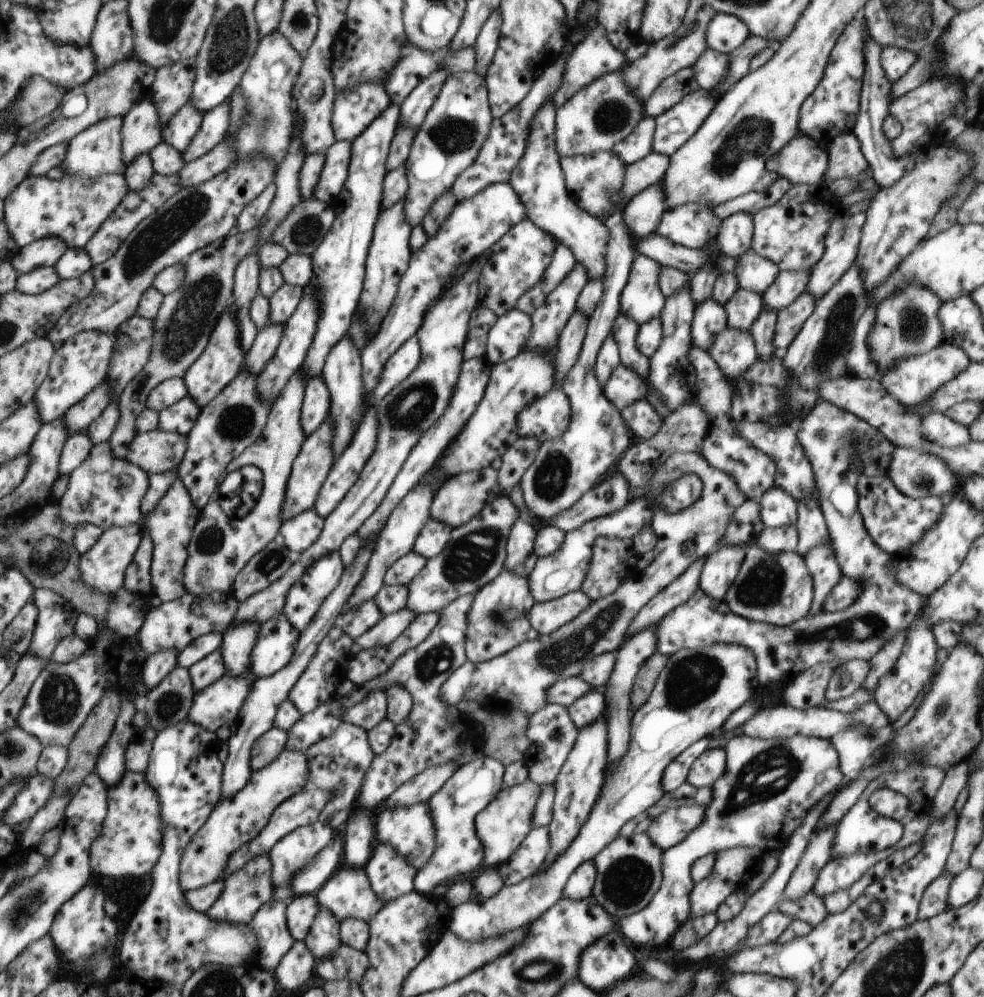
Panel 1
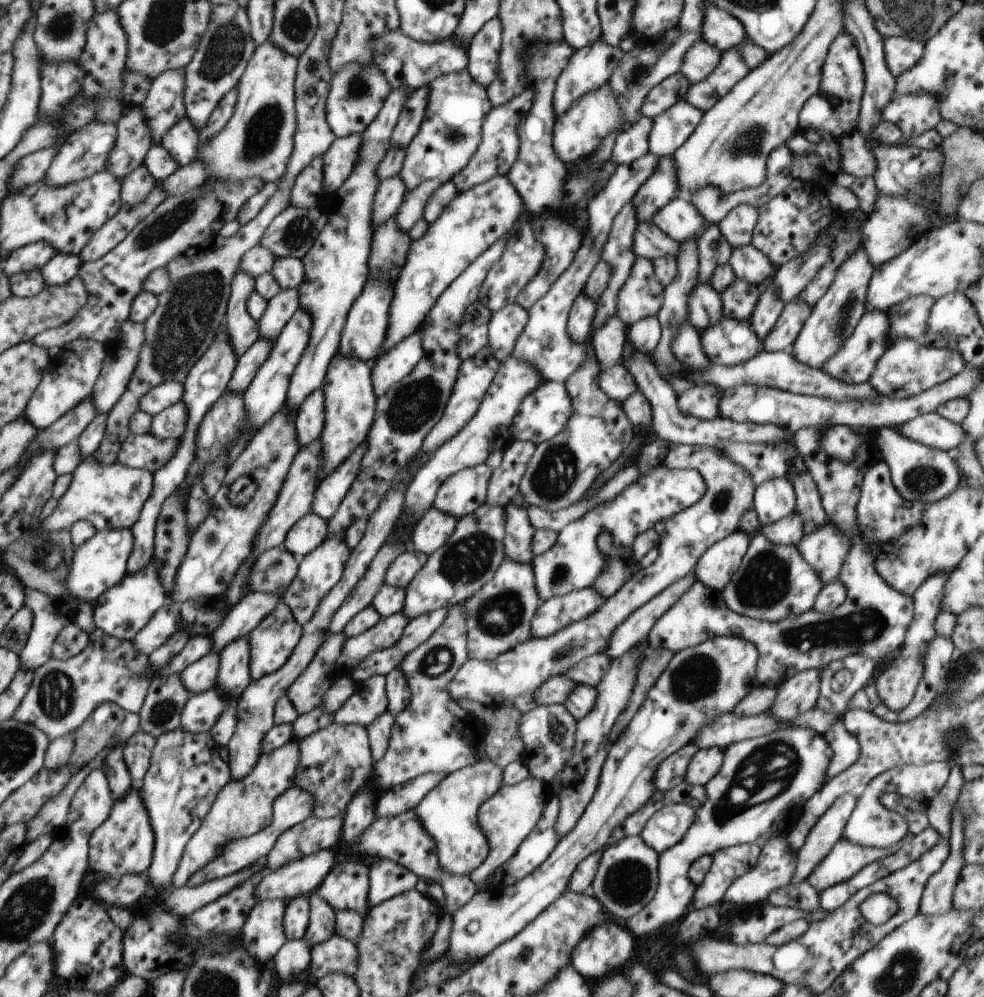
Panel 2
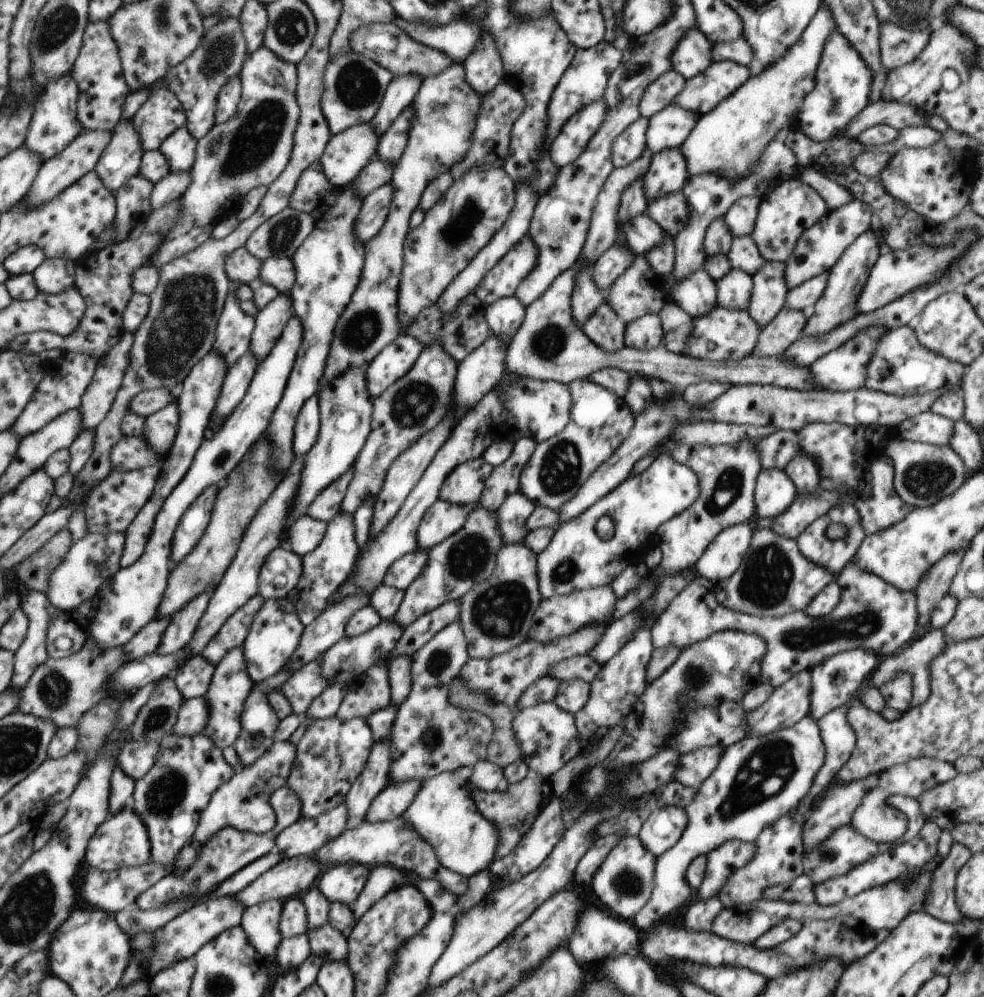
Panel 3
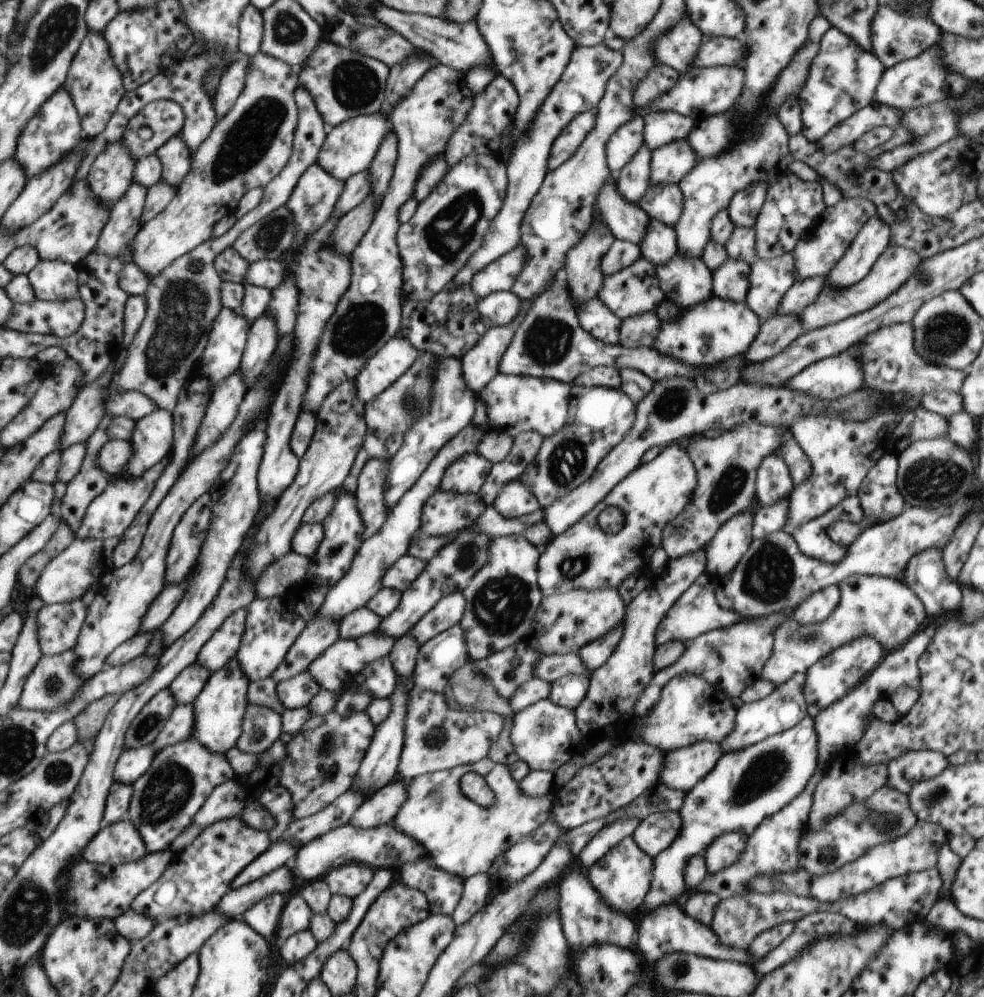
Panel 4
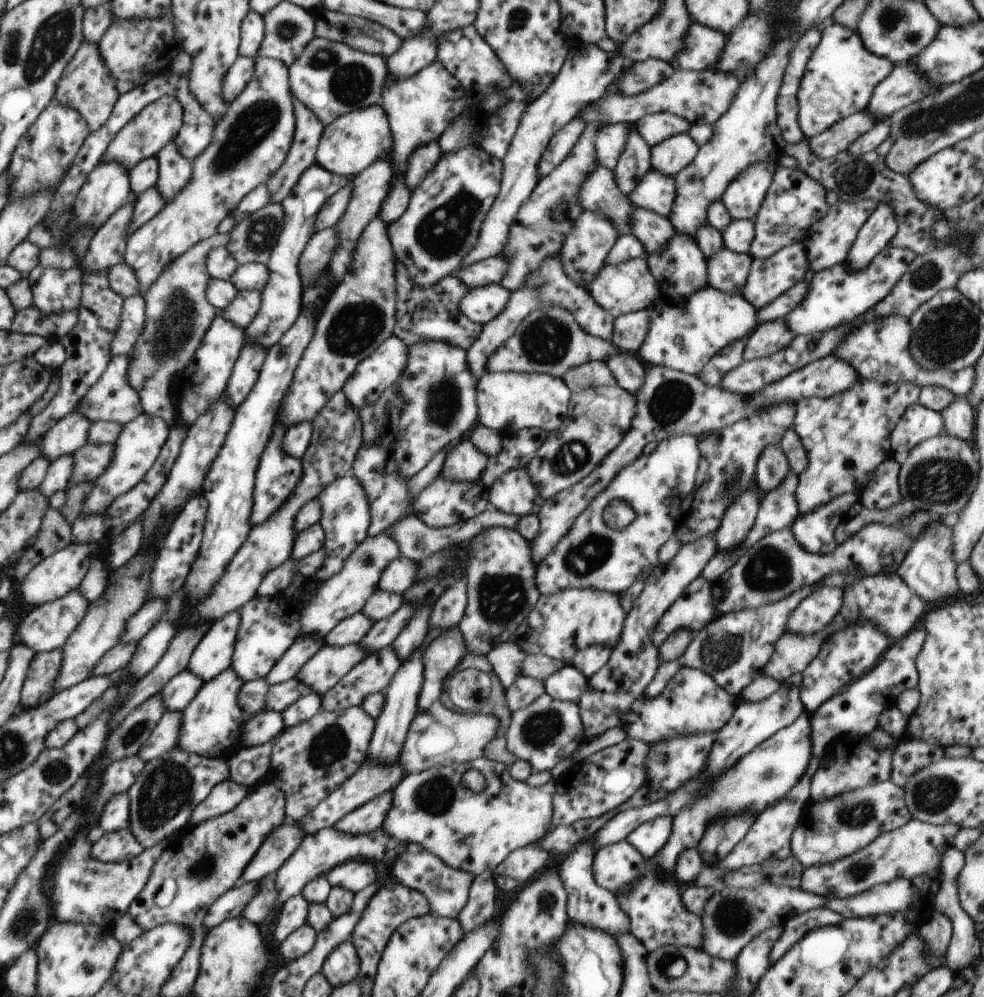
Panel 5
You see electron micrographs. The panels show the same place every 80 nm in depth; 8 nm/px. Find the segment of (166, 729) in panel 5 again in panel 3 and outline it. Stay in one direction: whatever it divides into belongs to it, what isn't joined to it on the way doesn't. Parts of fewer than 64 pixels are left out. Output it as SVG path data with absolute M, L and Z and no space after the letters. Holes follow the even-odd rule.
M205 696L185 699L178 711L173 732L180 736L194 736L207 727L210 709Z

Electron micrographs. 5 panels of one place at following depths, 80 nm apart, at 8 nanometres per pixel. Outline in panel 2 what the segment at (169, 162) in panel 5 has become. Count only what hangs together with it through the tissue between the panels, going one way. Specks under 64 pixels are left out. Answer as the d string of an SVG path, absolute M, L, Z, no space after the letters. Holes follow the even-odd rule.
M182 117L161 138L161 145L175 158L178 166L186 166L198 158L199 132L188 117Z

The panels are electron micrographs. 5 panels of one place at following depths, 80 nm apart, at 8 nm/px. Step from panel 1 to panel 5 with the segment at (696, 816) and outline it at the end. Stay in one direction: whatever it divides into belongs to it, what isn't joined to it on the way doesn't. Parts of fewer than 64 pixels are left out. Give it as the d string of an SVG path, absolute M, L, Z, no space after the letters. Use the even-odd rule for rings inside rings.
M658 816L650 822L643 822L626 839L644 855L645 859L650 859L668 842L672 831L672 818Z

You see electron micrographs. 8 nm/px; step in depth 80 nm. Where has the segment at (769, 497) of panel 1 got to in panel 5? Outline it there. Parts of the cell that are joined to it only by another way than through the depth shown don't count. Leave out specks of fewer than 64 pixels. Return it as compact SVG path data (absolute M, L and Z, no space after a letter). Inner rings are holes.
M766 448L758 457L755 484L762 492L776 490L791 470L789 460L781 448Z

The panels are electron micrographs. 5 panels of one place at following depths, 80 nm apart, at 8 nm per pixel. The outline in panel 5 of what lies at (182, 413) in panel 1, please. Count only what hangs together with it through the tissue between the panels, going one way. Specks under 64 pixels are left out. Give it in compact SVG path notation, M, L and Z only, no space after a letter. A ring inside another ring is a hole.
M142 413L130 422L123 424L122 432L115 440L115 457L112 464L95 480L95 487L87 494L83 502L83 514L104 512L105 508L122 493L128 492L136 483L139 483L150 467L156 462L161 448L168 438L170 427L163 418Z

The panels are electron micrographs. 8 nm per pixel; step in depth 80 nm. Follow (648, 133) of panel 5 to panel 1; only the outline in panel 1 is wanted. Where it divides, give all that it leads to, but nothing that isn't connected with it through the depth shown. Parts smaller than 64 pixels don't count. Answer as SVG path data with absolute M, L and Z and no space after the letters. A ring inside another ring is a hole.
M698 89L655 118L652 150L671 157L686 144L714 110L716 100L706 89Z

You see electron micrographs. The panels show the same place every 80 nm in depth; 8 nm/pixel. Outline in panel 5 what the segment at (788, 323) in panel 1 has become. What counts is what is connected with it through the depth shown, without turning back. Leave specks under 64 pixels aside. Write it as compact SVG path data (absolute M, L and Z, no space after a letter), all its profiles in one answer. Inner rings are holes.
M784 320L760 322L745 344L744 358L751 361L773 355L788 348L794 337Z

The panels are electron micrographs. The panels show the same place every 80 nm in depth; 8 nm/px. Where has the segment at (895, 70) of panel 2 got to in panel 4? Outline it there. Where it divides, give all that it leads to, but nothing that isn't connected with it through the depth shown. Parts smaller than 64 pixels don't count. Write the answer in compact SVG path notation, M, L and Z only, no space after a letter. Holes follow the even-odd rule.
M879 6L871 24L873 54L885 69L889 69L899 62L916 58L934 43L938 43L942 33L939 26L928 17L922 15L911 17L905 13L896 12L890 7Z

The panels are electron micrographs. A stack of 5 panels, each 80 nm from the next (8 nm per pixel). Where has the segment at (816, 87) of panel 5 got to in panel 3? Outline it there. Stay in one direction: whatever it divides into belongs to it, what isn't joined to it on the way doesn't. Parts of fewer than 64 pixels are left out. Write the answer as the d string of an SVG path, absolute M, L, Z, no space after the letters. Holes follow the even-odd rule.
M837 30L826 39L815 76L814 92L810 92L810 96L806 96L806 100L802 101L797 112L795 128L810 140L819 143L839 137L847 130L850 121L866 108L869 104L873 76L858 51Z

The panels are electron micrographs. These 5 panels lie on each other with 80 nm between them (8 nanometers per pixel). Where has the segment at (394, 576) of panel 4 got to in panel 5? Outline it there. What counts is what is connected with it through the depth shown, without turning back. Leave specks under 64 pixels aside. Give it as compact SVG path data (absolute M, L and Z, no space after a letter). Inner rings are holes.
M399 556L382 571L378 588L403 595L415 583L418 569L415 561Z

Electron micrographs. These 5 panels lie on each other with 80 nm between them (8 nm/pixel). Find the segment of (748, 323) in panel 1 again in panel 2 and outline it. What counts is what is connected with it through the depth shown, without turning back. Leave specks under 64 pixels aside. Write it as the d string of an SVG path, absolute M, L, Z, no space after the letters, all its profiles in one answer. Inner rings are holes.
M738 278L720 295L725 316L737 321L749 320L760 297L758 286Z

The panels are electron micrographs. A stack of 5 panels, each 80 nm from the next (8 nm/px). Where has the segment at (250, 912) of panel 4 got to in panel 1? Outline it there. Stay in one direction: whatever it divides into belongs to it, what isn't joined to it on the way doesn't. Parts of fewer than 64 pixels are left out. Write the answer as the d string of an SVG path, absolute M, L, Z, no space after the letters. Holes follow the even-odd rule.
M272 898L258 909L248 925L256 935L258 964L264 973L272 973L296 942L287 927L286 907L287 902Z

